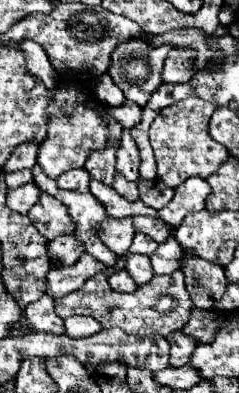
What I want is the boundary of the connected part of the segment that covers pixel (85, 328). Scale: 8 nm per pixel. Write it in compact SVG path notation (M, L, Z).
M92 316L68 318L68 320L64 320L64 324L66 324L66 334L70 338L86 338L86 336L94 336L102 330L102 326L96 324L96 320Z

